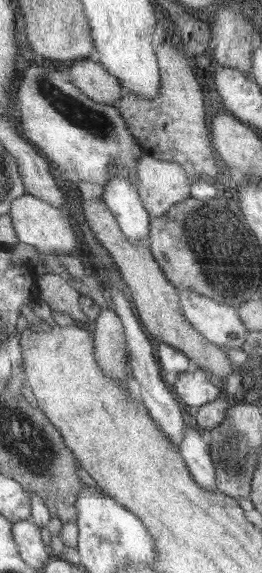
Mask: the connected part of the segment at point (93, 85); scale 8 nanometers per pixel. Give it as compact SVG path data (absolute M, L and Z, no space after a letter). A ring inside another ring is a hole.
M77 60L77 62L73 62L69 72L73 76L73 84L99 104L113 106L113 102L119 100L119 92L123 94L123 90L125 90L121 80L117 76L109 74L107 68L99 60L97 62L95 60Z

